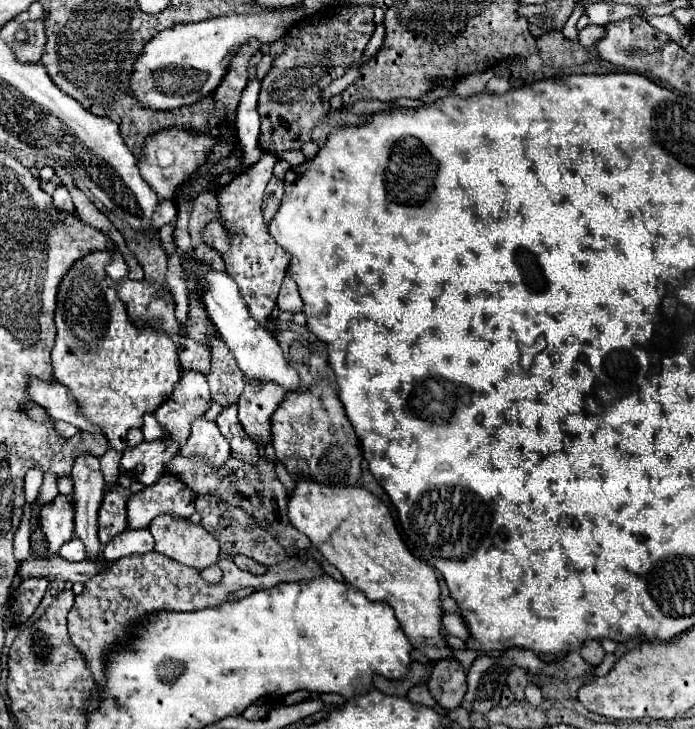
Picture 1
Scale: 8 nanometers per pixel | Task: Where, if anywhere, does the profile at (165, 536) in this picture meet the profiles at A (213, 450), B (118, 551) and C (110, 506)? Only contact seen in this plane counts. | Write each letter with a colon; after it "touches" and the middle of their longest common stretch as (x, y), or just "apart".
A: apart
B: touches (152, 537)
C: apart

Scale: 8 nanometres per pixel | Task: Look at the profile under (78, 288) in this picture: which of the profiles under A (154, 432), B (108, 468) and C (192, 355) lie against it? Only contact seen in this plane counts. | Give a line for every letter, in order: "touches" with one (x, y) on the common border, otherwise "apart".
A: touches (143, 418)
B: touches (116, 449)
C: touches (177, 355)

